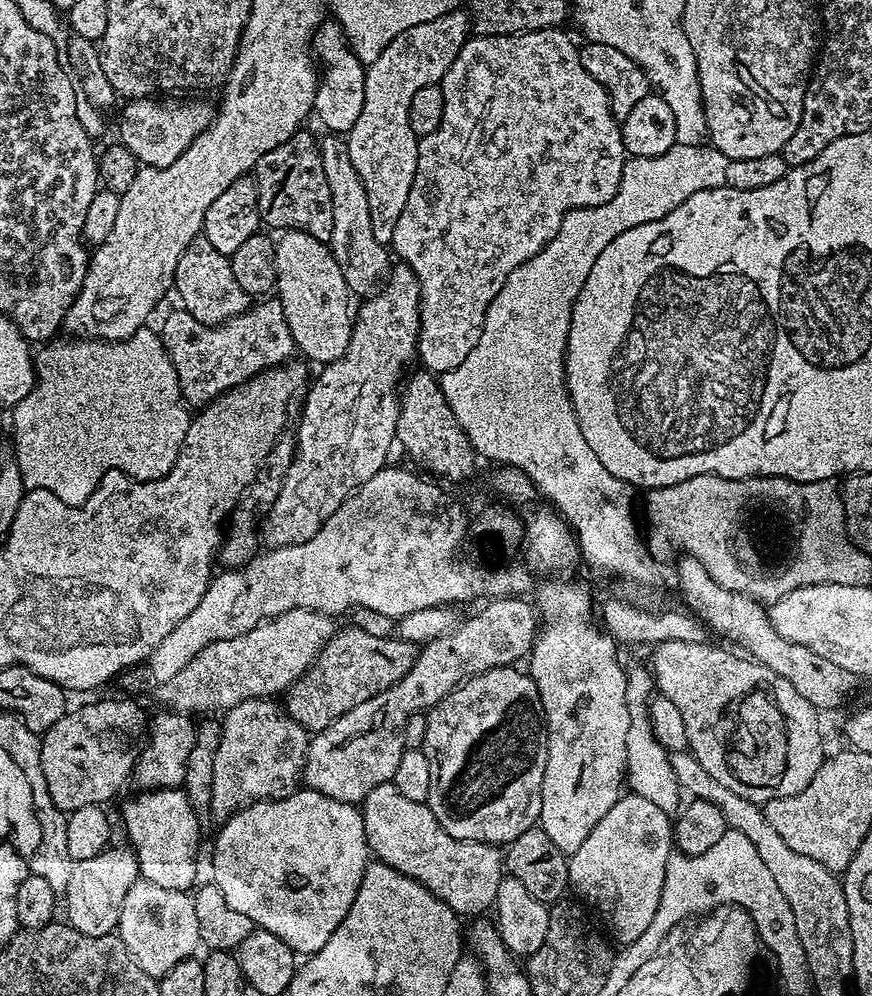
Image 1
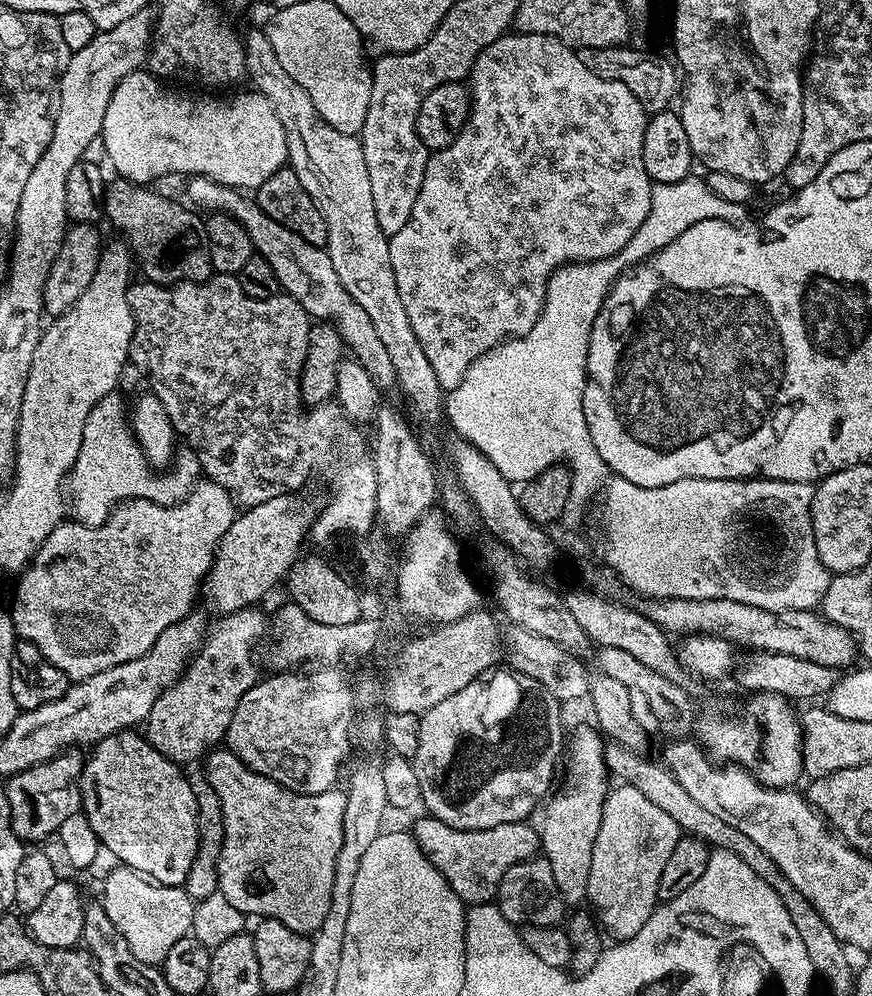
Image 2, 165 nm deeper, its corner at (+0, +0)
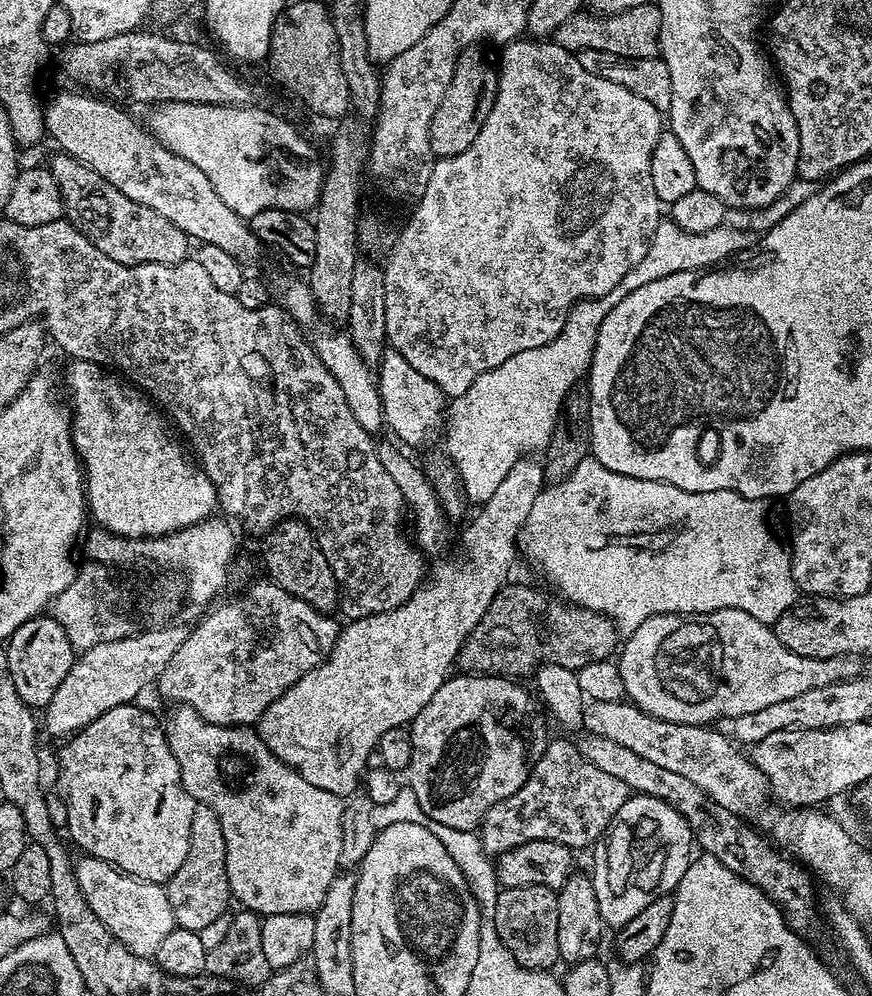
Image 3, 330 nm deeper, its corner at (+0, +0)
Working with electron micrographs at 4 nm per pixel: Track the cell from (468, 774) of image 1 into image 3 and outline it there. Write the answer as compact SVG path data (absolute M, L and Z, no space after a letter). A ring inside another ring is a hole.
M487 674L456 675L449 675L444 684L438 686L434 698L430 698L430 702L426 702L424 709L411 722L412 757L410 758L410 766L406 773L406 780L408 779L407 783L412 788L415 797L418 798L420 807L434 822L440 822L444 826L453 827L454 830L476 832L484 821L485 814L488 813L492 806L498 806L498 802L502 802L506 798L510 798L510 794L522 790L522 786L528 781L528 776L531 774L533 766L538 762L538 758L542 758L542 754L548 745L550 739L548 724L550 725L550 720L546 715L545 709L542 707L541 701L531 691L528 693L520 685L523 683L517 682L515 679L503 676L489 676Z

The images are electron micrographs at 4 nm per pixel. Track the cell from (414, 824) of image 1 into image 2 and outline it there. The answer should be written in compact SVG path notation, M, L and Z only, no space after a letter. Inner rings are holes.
M424 814L424 817L417 822L416 828L414 827L414 835L418 846L430 858L430 862L434 862L442 878L450 882L454 894L458 894L458 898L469 906L489 903L495 897L498 886L502 882L502 874L506 874L510 866L529 860L541 851L540 832L532 829L530 825L531 823L519 820L518 822L506 822L502 826L494 826L490 830L458 830L446 826L446 822L442 822L437 816Z

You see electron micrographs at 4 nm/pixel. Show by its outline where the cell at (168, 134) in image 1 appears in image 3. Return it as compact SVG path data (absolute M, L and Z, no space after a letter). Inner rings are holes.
M164 101L151 109L148 128L160 144L198 166L234 214L251 218L271 208L307 213L320 201L325 165L290 121L263 108Z

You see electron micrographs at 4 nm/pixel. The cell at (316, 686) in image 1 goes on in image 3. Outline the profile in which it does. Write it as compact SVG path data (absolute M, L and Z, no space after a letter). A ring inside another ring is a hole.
M515 582L505 584L490 602L490 606L484 611L483 618L476 623L472 633L464 639L458 657L459 667L461 664L464 667L461 669L468 674L524 678L520 676L531 677L537 668L546 664L557 664L579 670L590 662L613 659L622 644L622 632L616 622L600 612L560 600L551 600L546 593L539 592L528 584L515 584Z

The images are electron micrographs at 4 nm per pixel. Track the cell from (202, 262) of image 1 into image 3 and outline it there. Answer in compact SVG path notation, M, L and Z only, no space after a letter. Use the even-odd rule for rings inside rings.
M56 154L50 163L50 171L58 190L63 196L63 211L69 224L82 233L106 258L123 264L183 264L189 259L190 237L169 219L126 198L118 186L110 186L94 170L84 164L77 164L67 154Z

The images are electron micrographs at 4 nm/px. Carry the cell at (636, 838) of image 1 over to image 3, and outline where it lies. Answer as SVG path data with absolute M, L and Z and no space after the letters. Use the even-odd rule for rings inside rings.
M639 794L629 795L622 810L618 810L612 827L603 837L603 844L604 857L597 862L596 869L591 869L590 875L594 894L598 894L598 910L605 925L612 930L623 928L630 922L630 918L642 914L642 910L646 910L646 906L650 906L650 902L658 897L675 893L682 882L682 874L686 874L694 859L694 837L686 818L682 818L682 814L678 814L678 810L674 810L666 802Z

